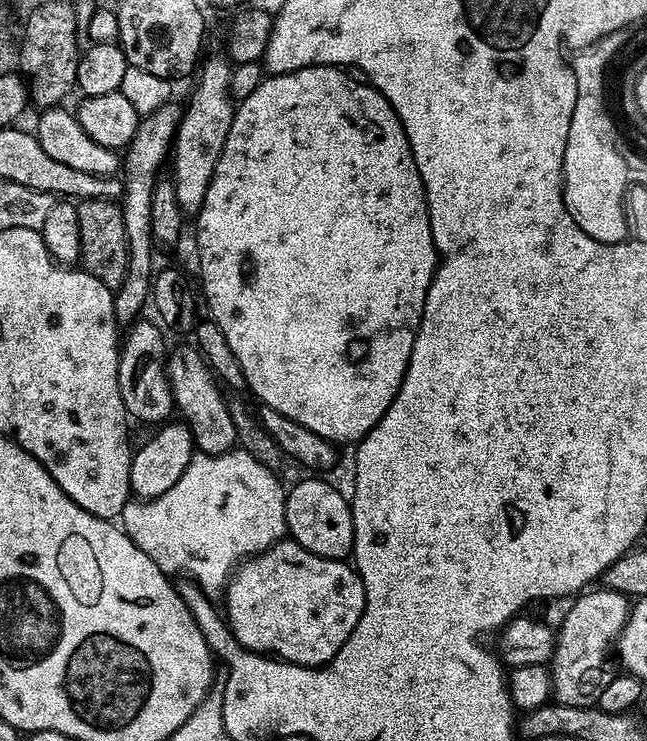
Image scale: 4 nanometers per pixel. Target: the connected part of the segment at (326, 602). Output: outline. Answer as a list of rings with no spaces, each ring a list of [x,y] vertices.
[[[291,538],[279,540],[273,548],[267,548],[256,556],[250,556],[243,564],[239,565],[228,582],[224,598],[222,604],[226,609],[226,624],[231,628],[232,636],[238,638],[240,647],[247,648],[249,652],[271,654],[273,657],[290,664],[305,664],[308,668],[327,665],[328,661],[334,659],[340,647],[350,638],[354,626],[358,626],[364,613],[364,583],[360,581],[360,576],[354,571],[353,565],[344,560],[331,560],[330,558],[322,558],[318,554],[310,554],[310,550],[306,550]]]

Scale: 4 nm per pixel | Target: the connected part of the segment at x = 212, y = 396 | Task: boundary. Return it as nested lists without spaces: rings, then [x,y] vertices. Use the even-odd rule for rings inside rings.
[[[195,343],[180,344],[176,349],[169,351],[164,365],[168,375],[168,385],[172,391],[174,408],[181,412],[183,423],[192,431],[192,443],[197,453],[205,452],[217,456],[223,452],[231,452],[237,447],[236,420],[220,393],[221,385],[218,383],[215,372],[209,368],[203,353]]]

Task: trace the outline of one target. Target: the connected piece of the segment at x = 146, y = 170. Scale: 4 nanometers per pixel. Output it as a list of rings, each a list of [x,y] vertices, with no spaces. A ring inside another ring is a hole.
[[[169,102],[157,108],[156,111],[145,115],[139,124],[135,136],[125,149],[122,158],[123,195],[120,207],[123,214],[123,224],[126,226],[128,239],[128,269],[122,286],[114,292],[114,314],[117,325],[131,326],[136,323],[140,312],[150,300],[154,267],[152,268],[152,219],[150,218],[150,204],[153,202],[153,191],[159,170],[167,161],[171,151],[177,126],[183,116],[181,105]],[[140,312],[140,313],[139,313]]]

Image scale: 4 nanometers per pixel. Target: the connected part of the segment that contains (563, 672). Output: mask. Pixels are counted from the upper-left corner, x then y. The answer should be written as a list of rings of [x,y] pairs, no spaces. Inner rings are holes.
[[[603,586],[585,591],[571,601],[568,613],[564,616],[556,632],[556,648],[550,661],[550,675],[555,699],[566,706],[596,706],[602,698],[602,690],[610,686],[614,675],[614,642],[619,641],[620,631],[626,626],[630,615],[630,600],[621,592],[615,592]]]

